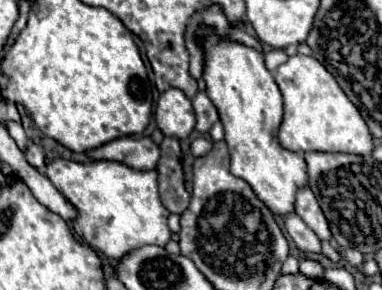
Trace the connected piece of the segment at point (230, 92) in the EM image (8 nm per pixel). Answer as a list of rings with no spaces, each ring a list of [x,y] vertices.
[[[200,28],[198,38],[204,46],[206,92],[218,108],[230,150],[230,172],[250,184],[254,194],[276,216],[294,212],[296,192],[306,188],[308,174],[304,156],[290,152],[278,142],[282,122],[282,94],[272,74],[264,66],[264,56],[244,44],[232,42],[228,36],[218,38],[210,30]]]

